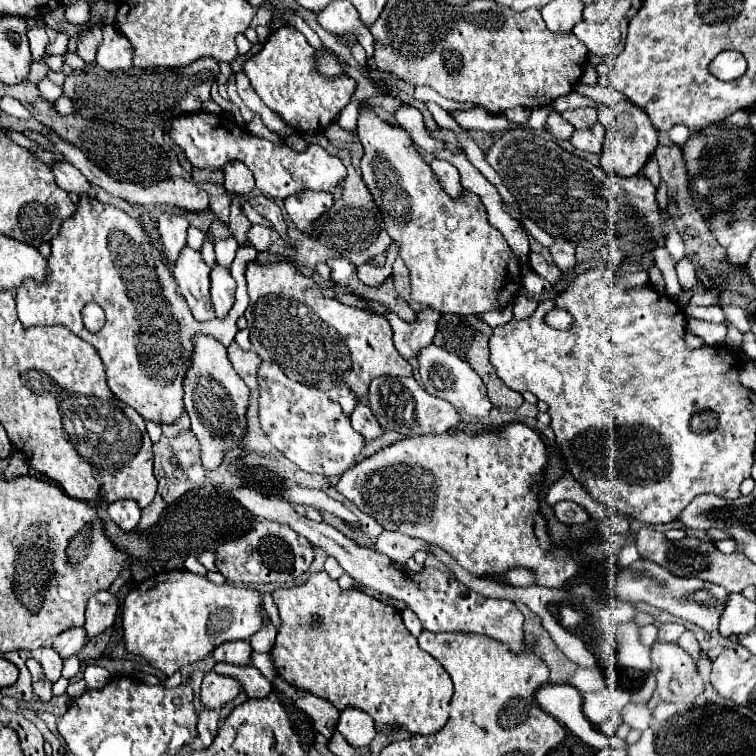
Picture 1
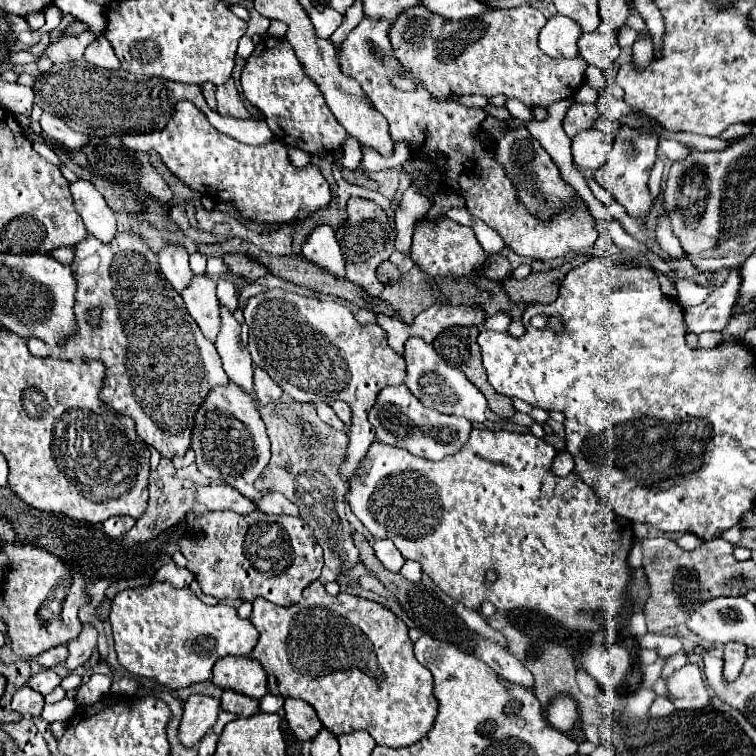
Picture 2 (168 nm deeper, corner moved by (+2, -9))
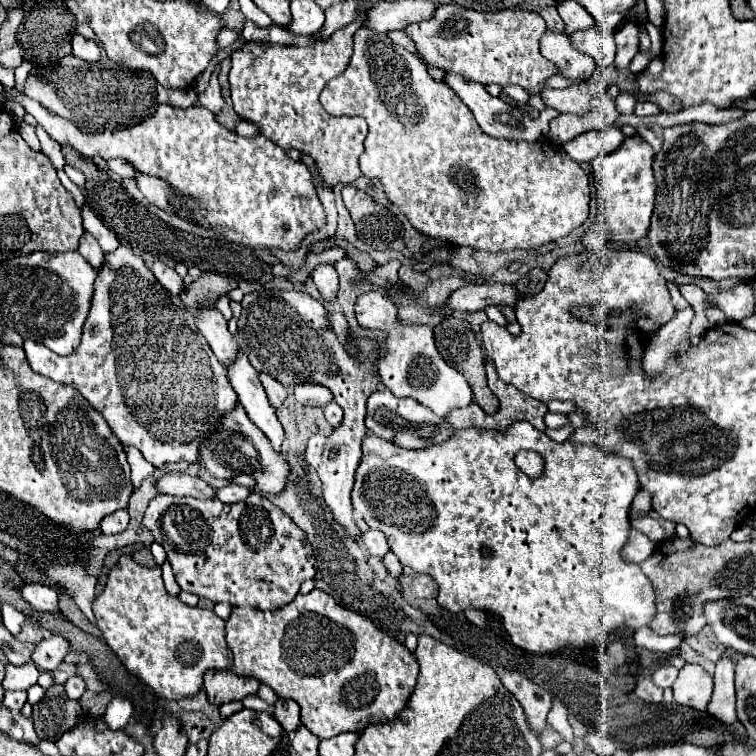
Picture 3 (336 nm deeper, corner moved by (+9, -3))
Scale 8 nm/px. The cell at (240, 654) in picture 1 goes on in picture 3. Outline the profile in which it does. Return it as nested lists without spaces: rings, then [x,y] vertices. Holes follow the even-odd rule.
[[[232,670],[226,672],[206,672],[204,676],[204,690],[208,694],[208,702],[214,706],[244,700],[246,696],[258,692],[260,682],[256,678],[242,678],[236,676]]]

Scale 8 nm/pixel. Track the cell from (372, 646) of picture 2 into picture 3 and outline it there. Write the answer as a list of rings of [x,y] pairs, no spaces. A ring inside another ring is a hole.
[[[322,590],[298,594],[278,612],[258,612],[252,608],[232,608],[226,620],[226,642],[234,654],[232,670],[238,676],[254,676],[270,686],[280,698],[290,698],[300,706],[302,724],[318,738],[332,738],[342,732],[360,732],[366,724],[386,722],[398,714],[416,686],[418,662],[386,632],[366,616],[334,602]]]

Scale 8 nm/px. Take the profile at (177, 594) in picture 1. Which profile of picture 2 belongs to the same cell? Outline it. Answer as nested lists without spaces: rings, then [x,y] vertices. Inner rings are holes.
[[[165,582],[119,592],[113,598],[109,620],[119,664],[171,690],[207,680],[213,664],[227,654],[249,656],[259,638],[251,620],[241,620],[233,606],[207,606],[191,588],[175,588]]]

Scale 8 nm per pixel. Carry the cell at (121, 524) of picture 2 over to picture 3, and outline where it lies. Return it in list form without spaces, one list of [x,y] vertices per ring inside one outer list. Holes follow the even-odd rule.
[[[118,510],[102,520],[100,530],[104,534],[118,534],[118,532],[124,532],[126,526],[128,526],[128,510]]]

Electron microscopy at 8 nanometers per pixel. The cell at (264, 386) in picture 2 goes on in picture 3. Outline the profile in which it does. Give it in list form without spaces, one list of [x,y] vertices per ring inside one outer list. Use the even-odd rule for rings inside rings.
[[[264,372],[260,374],[260,382],[264,384],[264,390],[266,390],[266,394],[268,394],[270,404],[272,404],[274,408],[280,408],[282,402],[286,400],[286,396],[288,396],[288,388],[282,386],[278,380],[274,380],[270,374],[264,374]]]

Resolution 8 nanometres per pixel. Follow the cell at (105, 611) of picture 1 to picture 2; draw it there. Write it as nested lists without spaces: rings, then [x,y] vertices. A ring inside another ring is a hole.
[[[83,624],[83,630],[81,630],[81,636],[73,642],[69,642],[69,658],[65,660],[65,666],[69,670],[75,670],[77,666],[83,666],[89,658],[91,658],[91,652],[95,650],[97,646],[97,630],[93,628],[93,624]]]

